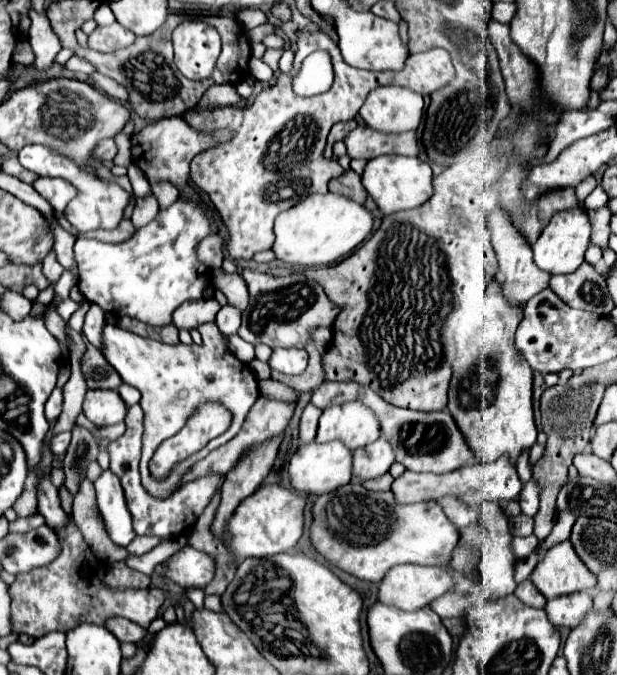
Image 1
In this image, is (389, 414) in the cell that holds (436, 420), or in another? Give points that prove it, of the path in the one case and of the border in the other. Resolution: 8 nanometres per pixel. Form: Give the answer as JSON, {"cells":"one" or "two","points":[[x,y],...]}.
{"cells":"one","points":[[412,416]]}

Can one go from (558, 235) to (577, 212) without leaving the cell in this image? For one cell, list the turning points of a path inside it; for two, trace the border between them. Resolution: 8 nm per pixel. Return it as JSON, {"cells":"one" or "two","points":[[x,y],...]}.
{"cells":"one","points":[[571,226]]}

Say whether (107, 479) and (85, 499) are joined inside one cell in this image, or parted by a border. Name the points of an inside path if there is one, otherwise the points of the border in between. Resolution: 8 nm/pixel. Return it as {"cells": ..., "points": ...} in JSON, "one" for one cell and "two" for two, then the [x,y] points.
{"cells":"two","points":[[93,483],[96,489],[96,502],[101,512],[106,532],[115,545],[125,547]]}

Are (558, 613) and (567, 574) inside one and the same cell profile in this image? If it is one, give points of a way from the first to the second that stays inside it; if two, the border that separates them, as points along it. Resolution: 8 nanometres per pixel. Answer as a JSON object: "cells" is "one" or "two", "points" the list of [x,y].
{"cells":"two","points":[[547,600],[553,600],[562,596],[571,596],[573,593],[580,592],[589,592],[590,594],[594,595]]}

